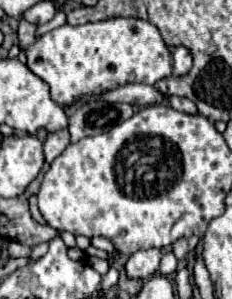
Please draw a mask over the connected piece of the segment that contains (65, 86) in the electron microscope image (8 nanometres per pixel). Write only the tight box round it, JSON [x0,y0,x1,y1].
[18,17,172,107]

